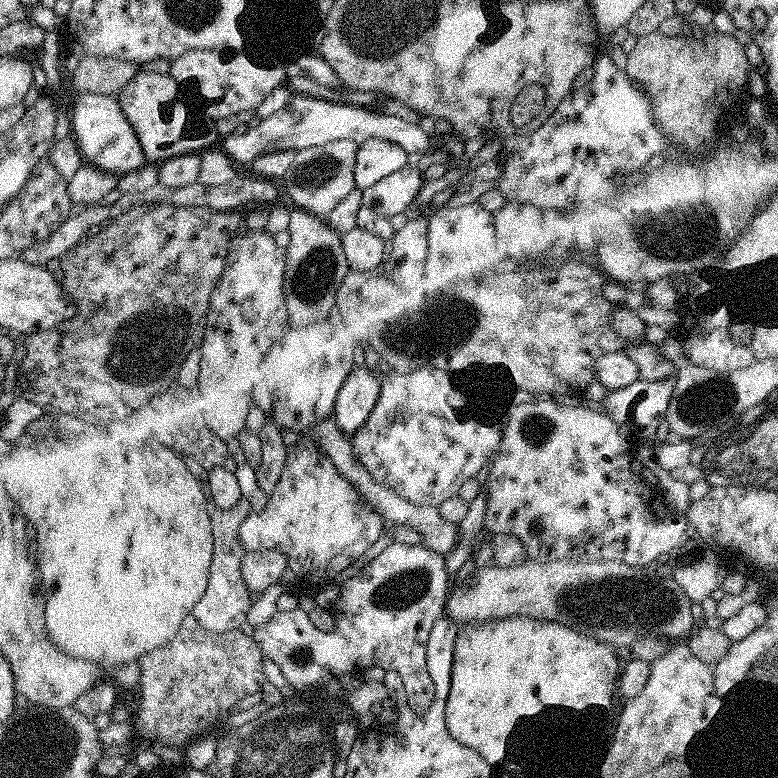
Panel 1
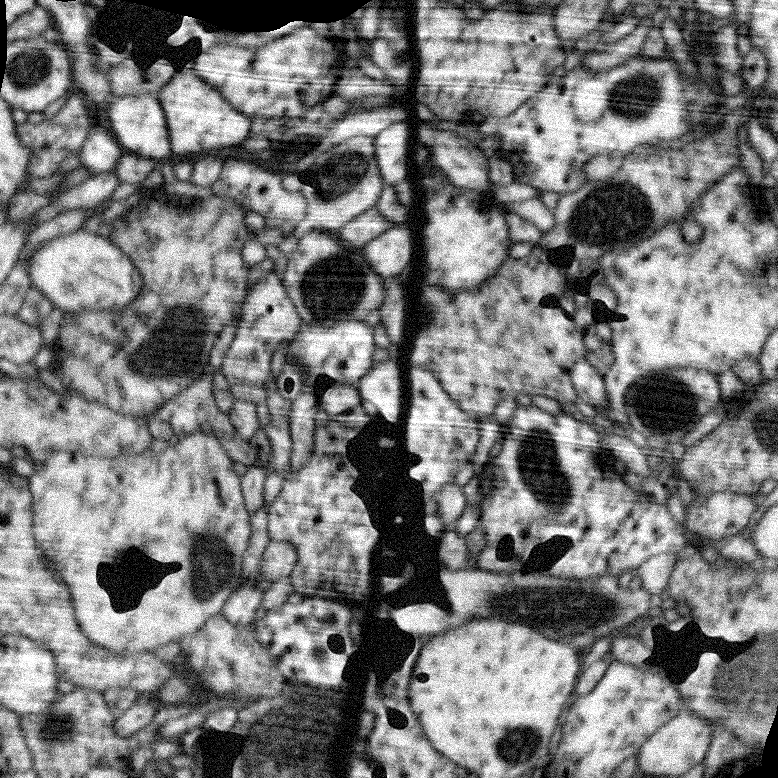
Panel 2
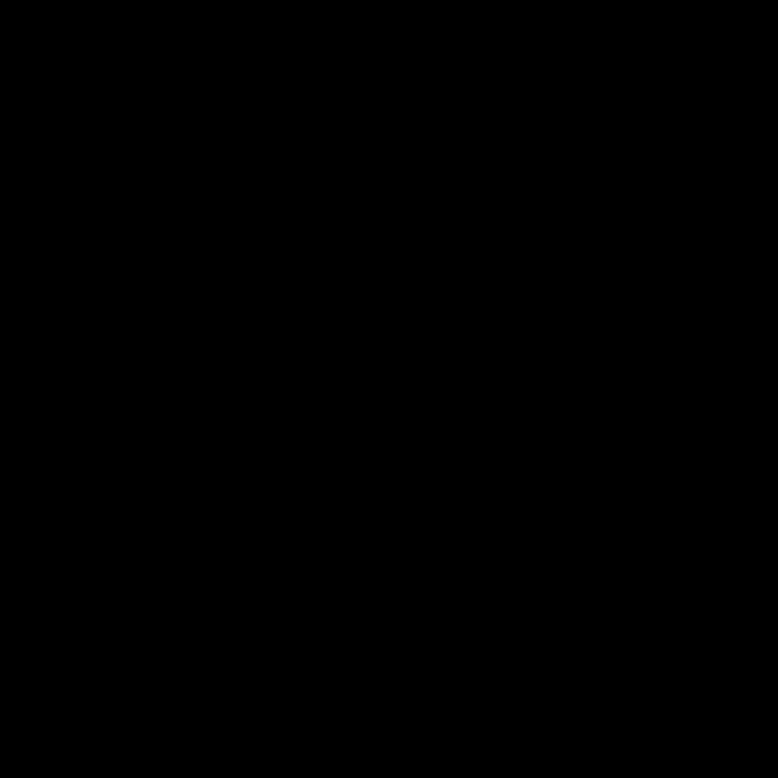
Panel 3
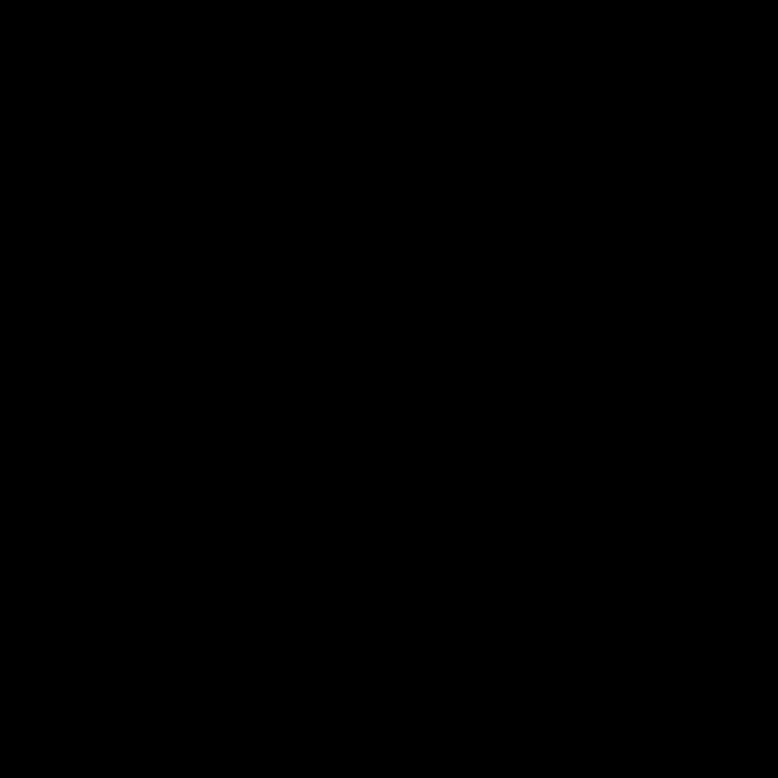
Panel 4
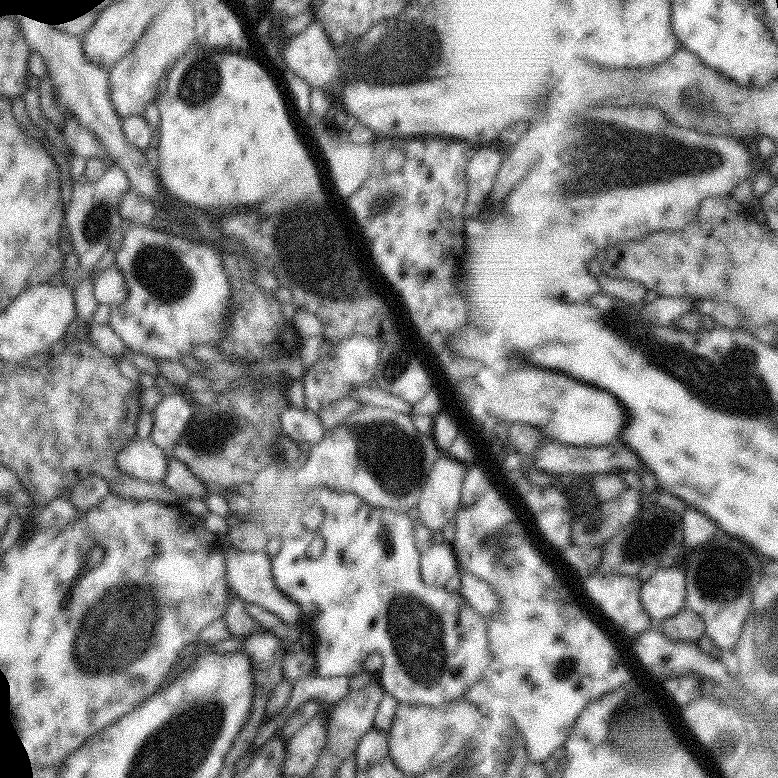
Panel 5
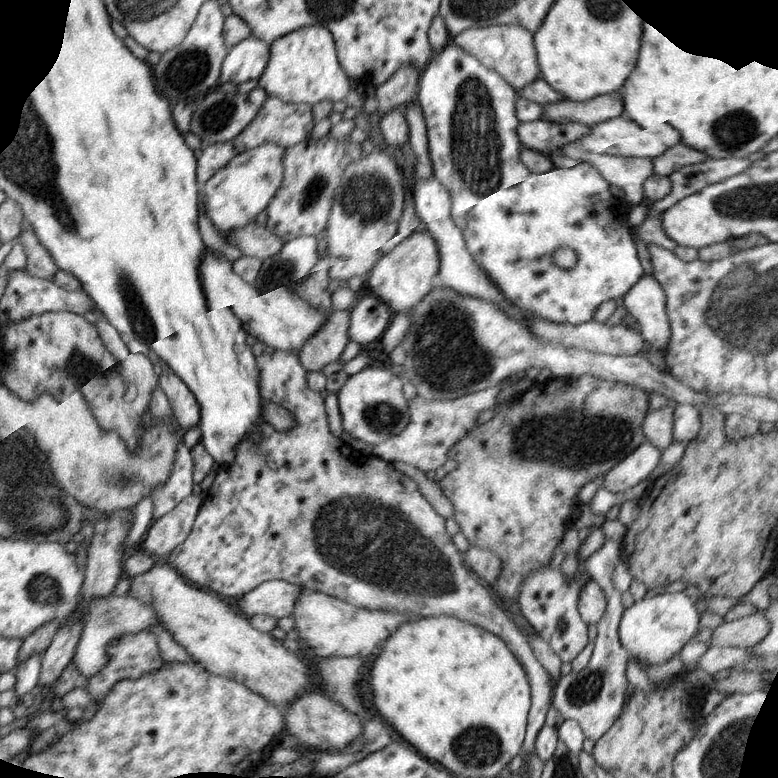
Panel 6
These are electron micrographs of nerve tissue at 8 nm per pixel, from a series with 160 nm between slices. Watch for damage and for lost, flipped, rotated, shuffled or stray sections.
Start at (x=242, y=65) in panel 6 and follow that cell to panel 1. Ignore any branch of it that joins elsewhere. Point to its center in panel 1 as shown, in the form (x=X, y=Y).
(x=105, y=137)

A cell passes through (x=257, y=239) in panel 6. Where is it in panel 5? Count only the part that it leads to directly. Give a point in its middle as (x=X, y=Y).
(x=560, y=460)

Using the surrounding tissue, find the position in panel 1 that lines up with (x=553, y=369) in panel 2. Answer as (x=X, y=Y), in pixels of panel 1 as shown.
(x=575, y=375)

